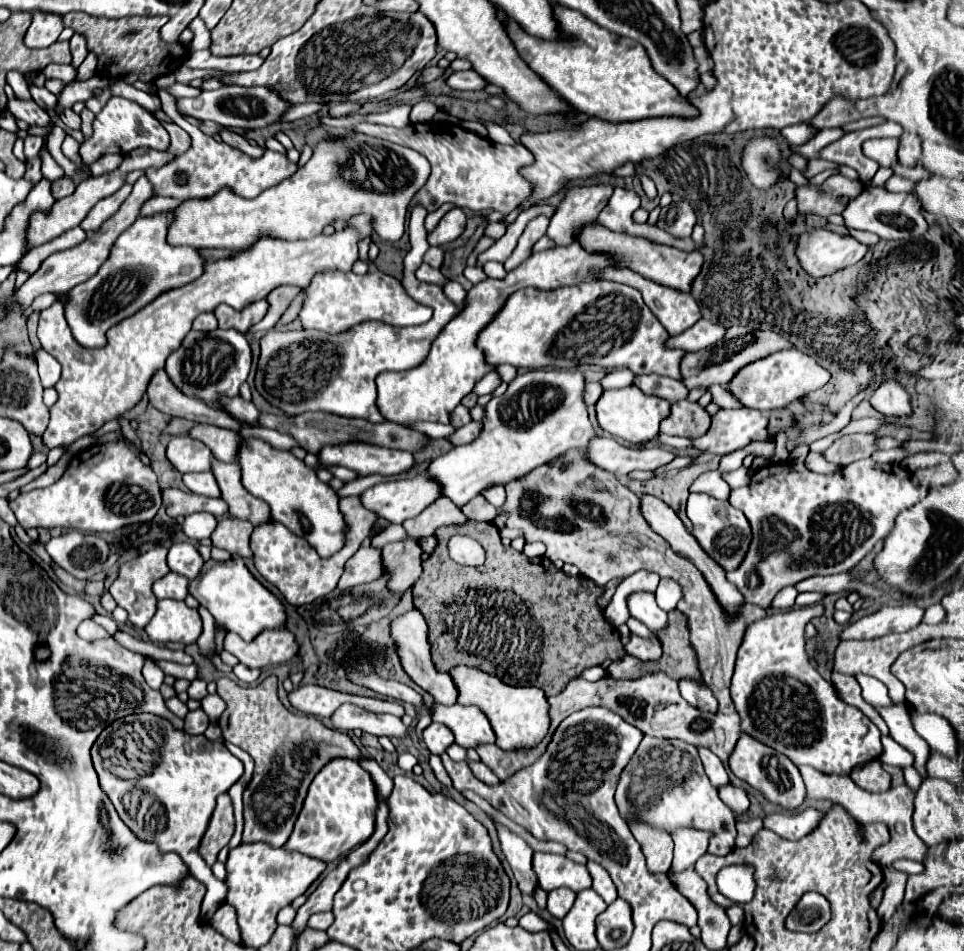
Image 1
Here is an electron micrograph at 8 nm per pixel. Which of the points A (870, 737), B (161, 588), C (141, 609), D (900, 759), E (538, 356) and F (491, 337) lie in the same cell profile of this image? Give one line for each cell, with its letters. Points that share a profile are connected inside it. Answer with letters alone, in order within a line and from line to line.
A
B
C
D
E F

